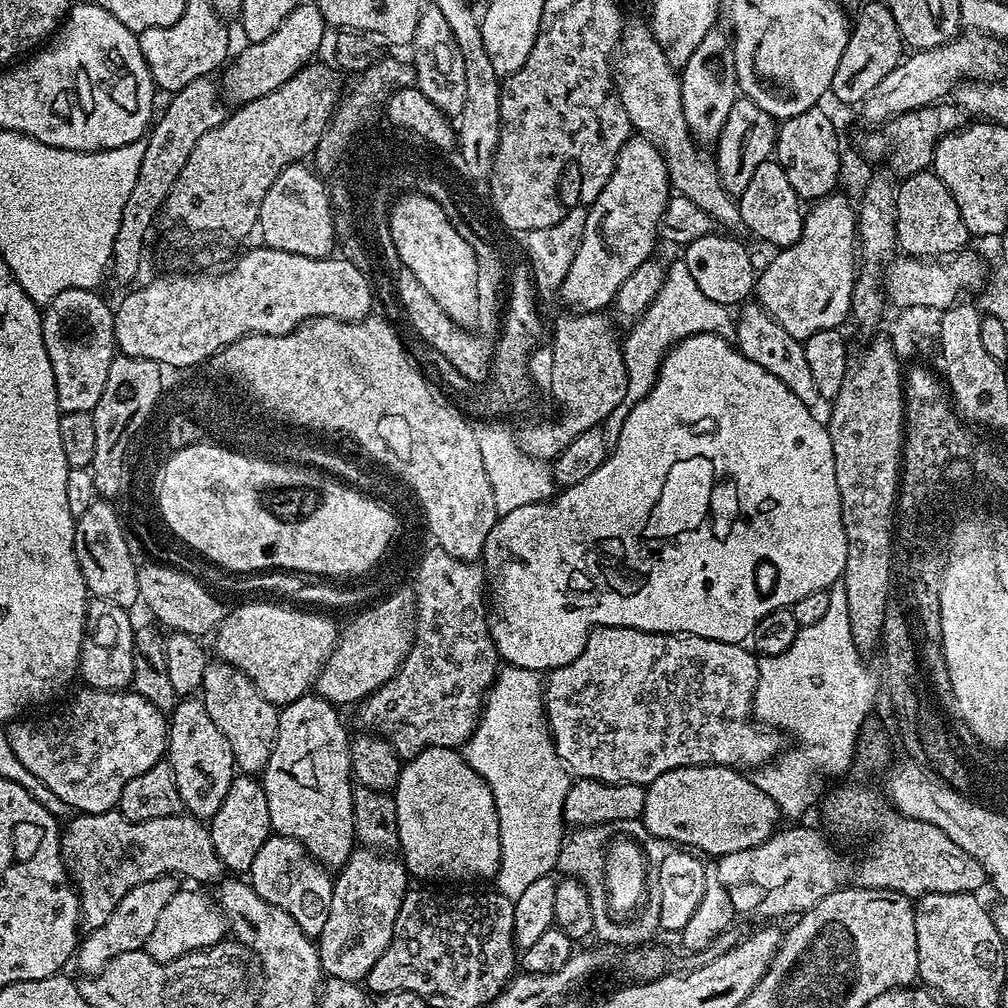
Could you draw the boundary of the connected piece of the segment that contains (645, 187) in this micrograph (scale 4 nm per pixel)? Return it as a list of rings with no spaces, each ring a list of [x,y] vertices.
[[[633,135],[622,146],[614,170],[598,198],[587,205],[585,230],[574,262],[559,290],[569,309],[599,312],[615,301],[618,290],[642,262],[653,255],[661,220],[670,197],[668,167],[659,148],[643,135]]]

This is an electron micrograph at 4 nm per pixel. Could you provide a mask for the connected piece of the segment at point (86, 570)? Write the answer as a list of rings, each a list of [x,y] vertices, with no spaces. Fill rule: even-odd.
[[[97,498],[90,506],[90,510],[86,510],[86,514],[76,517],[74,554],[82,578],[86,582],[89,593],[95,599],[114,602],[114,606],[132,610],[140,604],[138,574],[136,573],[138,560],[136,556],[131,556],[128,548],[125,548],[122,531],[117,527],[120,520],[115,503],[104,498]]]

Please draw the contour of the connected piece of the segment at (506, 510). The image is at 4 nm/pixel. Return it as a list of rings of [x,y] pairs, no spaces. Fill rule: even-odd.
[[[480,422],[475,425],[482,466],[486,466],[486,478],[490,478],[490,490],[494,490],[494,506],[500,516],[510,514],[510,510],[519,510],[522,506],[547,501],[554,492],[551,467],[545,461],[528,455],[520,447],[520,441],[514,432],[504,424],[506,423]]]

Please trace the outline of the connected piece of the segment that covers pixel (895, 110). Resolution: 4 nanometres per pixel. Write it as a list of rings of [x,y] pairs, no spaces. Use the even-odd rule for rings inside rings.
[[[961,34],[948,44],[937,48],[926,48],[913,51],[905,55],[901,64],[859,105],[858,111],[864,115],[868,126],[880,126],[887,123],[893,116],[900,116],[903,112],[913,112],[919,108],[927,108],[945,99],[944,96],[953,91],[956,85],[966,80],[987,81],[996,78],[1000,72],[1000,48],[1001,45],[995,39],[985,38],[980,34]]]

